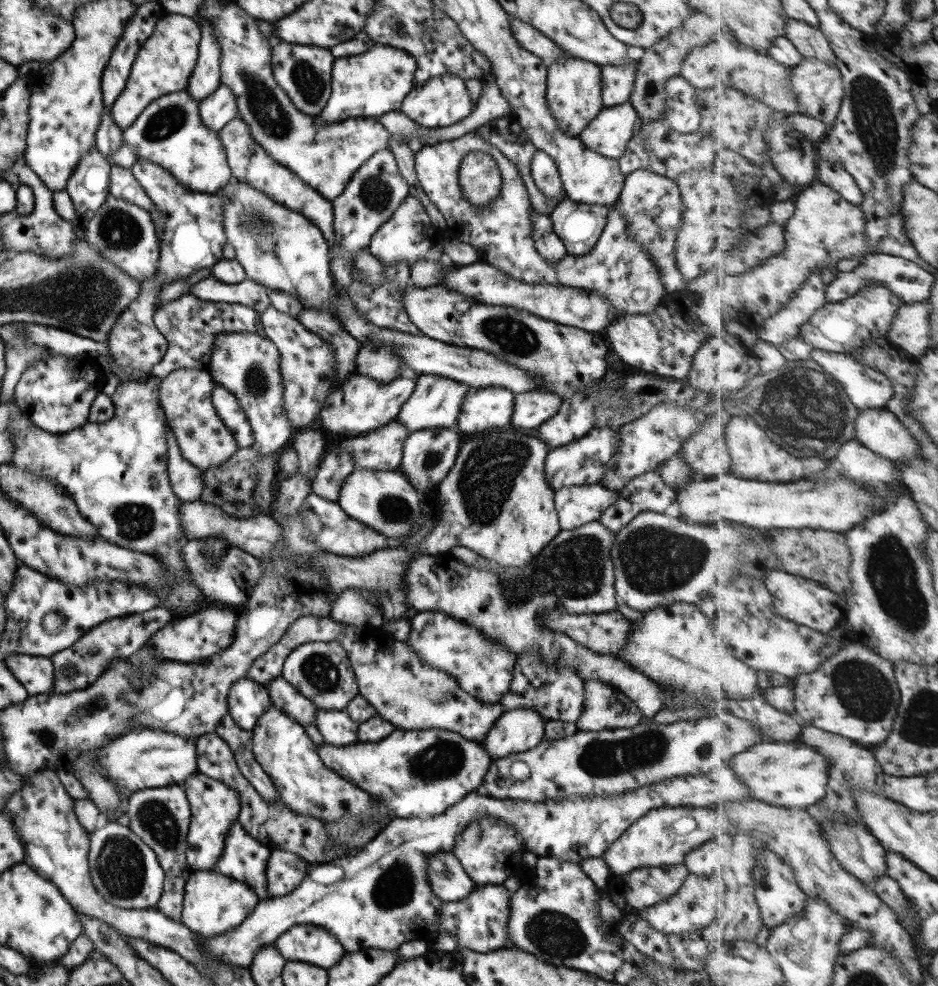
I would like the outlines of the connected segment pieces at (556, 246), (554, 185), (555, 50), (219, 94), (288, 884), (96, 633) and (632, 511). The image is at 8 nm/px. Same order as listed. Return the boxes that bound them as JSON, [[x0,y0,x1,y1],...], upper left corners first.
[[532,210,567,264],[531,149,564,197],[507,14,566,63],[199,85,238,133],[266,849,309,897],[50,607,175,694],[599,471,677,533]]

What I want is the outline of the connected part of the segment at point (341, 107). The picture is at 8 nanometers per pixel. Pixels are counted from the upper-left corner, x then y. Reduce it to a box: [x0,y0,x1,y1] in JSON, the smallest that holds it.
[318,43,416,124]

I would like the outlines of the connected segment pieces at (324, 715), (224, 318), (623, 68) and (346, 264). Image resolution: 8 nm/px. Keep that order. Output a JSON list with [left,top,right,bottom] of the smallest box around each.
[[314,708,358,746],[150,292,258,378],[601,64,637,107],[330,148,409,294]]

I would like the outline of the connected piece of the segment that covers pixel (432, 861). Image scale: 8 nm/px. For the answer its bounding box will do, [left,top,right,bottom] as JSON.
[426,852,476,902]

